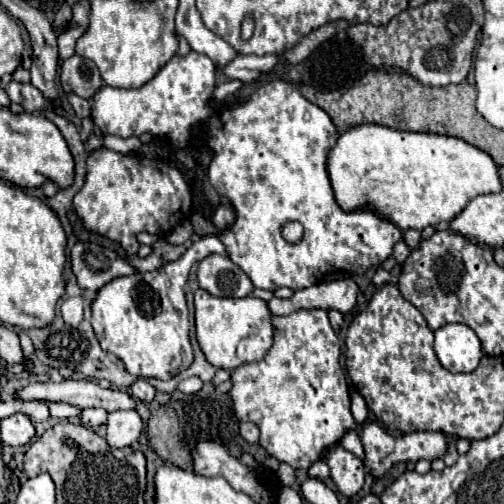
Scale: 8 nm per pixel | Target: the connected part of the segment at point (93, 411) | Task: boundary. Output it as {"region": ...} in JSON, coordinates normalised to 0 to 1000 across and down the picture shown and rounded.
{"region":[[[175,810],[163,817],[163,841],[175,841],[183,849],[194,849],[198,841],[210,841],[210,813],[202,810]]]}

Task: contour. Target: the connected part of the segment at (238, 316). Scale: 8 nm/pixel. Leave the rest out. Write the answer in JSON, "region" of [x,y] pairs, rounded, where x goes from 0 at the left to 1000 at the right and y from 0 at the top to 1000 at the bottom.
{"region":[[[389,575],[389,675],[425,730],[464,734],[476,722],[496,722],[524,710],[540,687],[536,619],[524,595],[488,591],[429,591],[409,575]]]}

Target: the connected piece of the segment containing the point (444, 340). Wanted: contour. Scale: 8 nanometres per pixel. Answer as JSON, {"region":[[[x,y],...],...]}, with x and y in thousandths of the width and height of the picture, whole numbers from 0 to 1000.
{"region":[[[885,643],[865,659],[861,694],[873,722],[909,742],[909,738],[937,738],[948,730],[952,710],[960,706],[956,683],[944,659],[925,643]]]}

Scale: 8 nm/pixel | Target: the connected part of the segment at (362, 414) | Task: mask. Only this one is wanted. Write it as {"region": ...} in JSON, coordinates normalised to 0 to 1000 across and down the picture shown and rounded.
{"region":[[[706,774],[694,778],[694,813],[698,813],[698,825],[702,825],[710,849],[714,849],[730,829],[730,810],[726,810],[722,790]]]}

